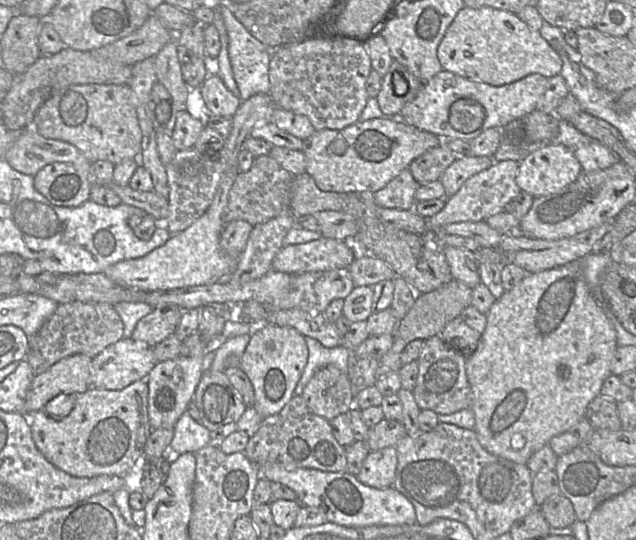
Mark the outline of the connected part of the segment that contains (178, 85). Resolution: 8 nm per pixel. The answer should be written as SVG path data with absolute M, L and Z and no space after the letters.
M175 39L166 43L153 57L157 81L160 82L172 96L176 112L185 111L189 86L184 81L177 55Z

